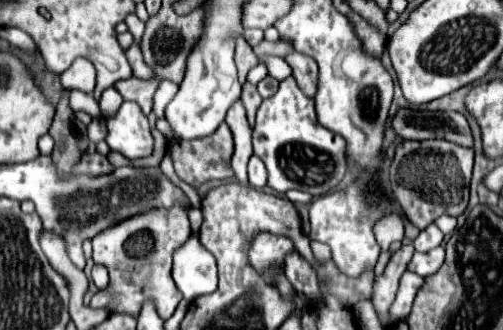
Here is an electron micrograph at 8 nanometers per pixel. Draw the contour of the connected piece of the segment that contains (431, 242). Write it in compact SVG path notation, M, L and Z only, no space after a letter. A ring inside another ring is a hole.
M428 225L428 227L426 227L426 229L422 229L422 231L420 231L420 235L412 241L412 245L414 245L414 249L416 249L416 251L426 253L426 251L430 251L430 249L438 247L438 245L442 243L442 239L444 239L442 231L438 231L438 227L436 227L436 225Z

